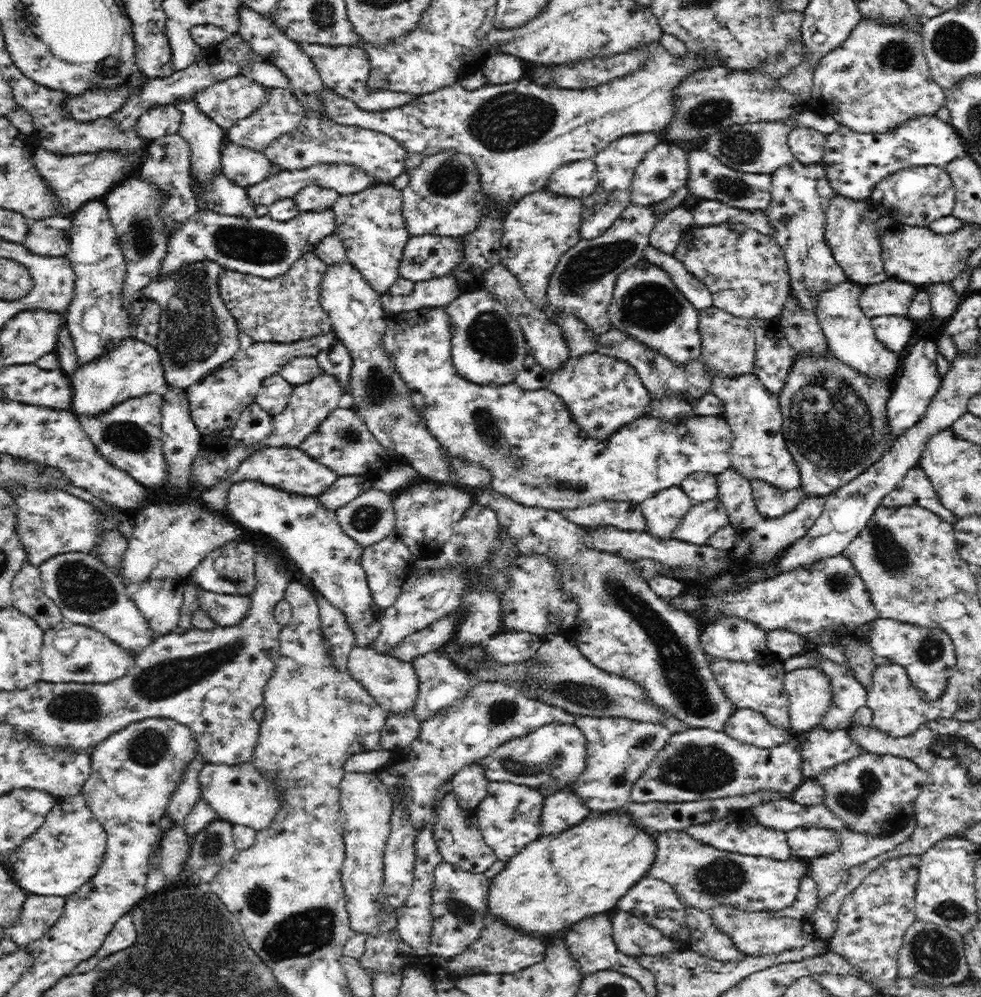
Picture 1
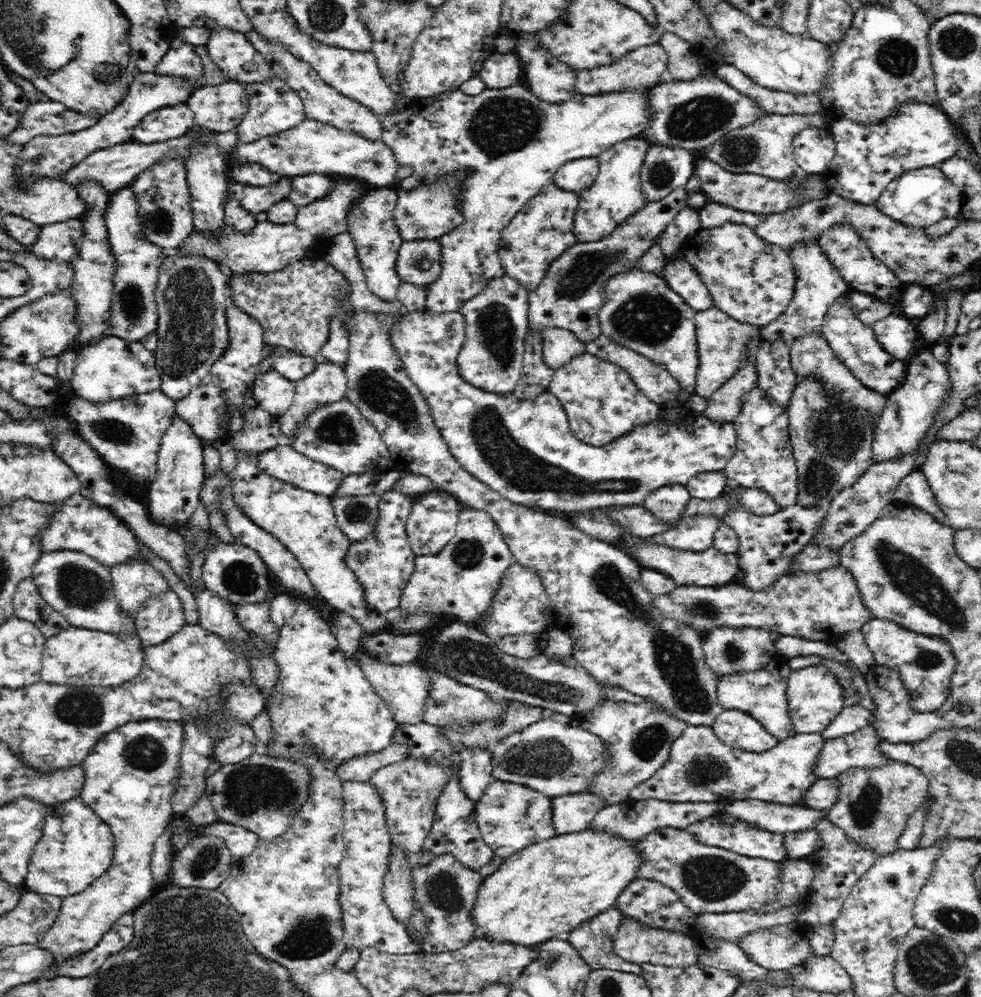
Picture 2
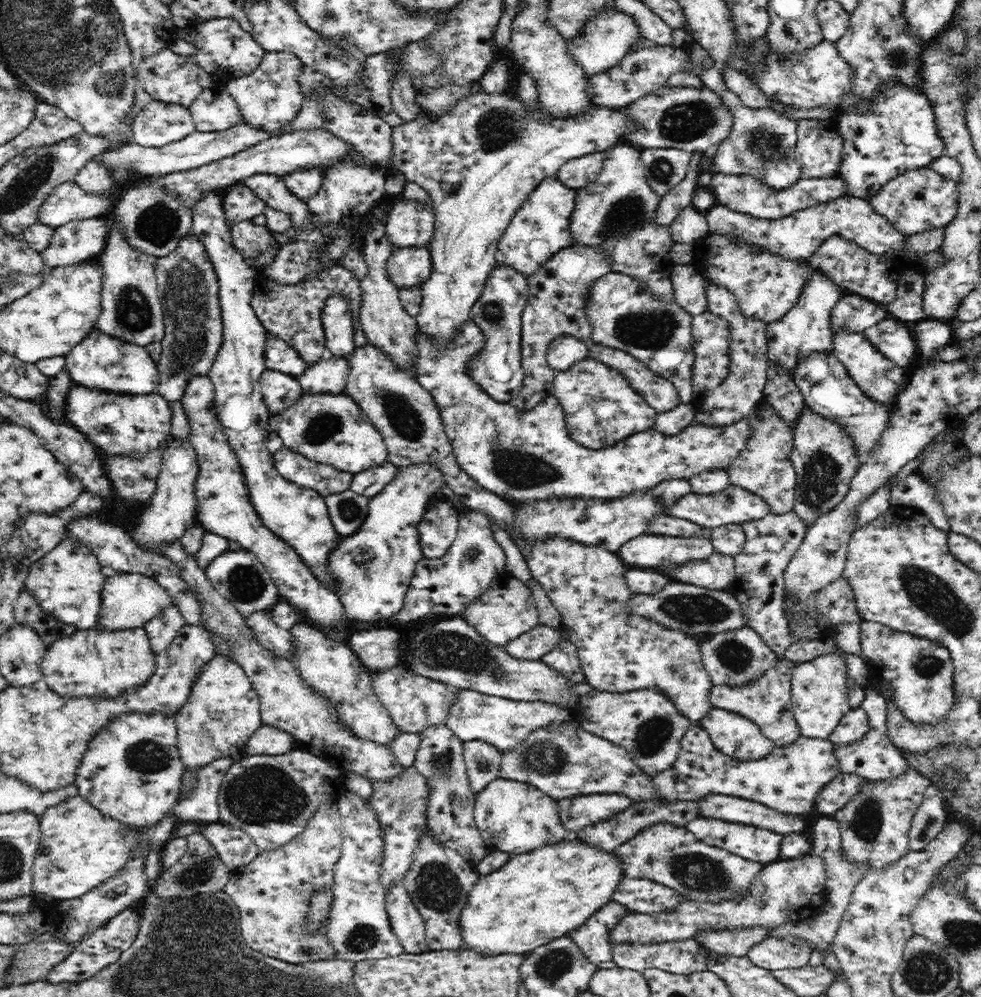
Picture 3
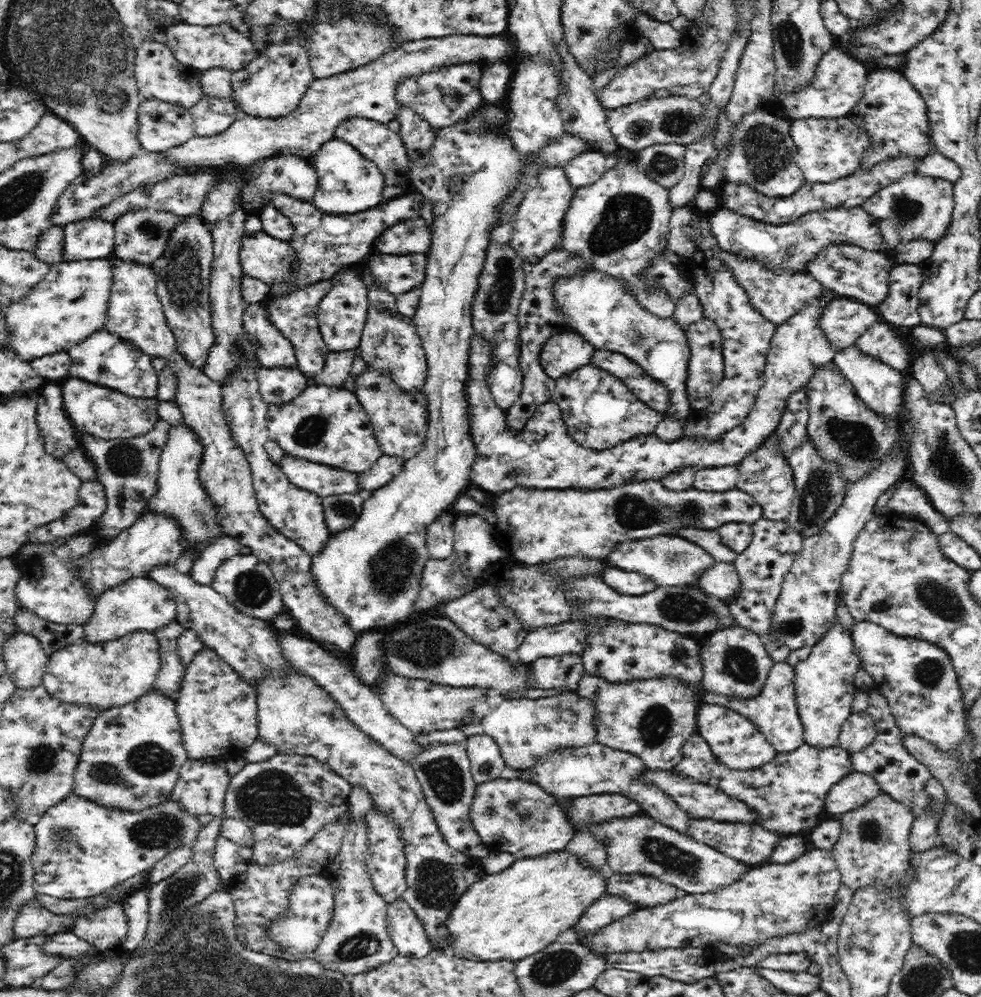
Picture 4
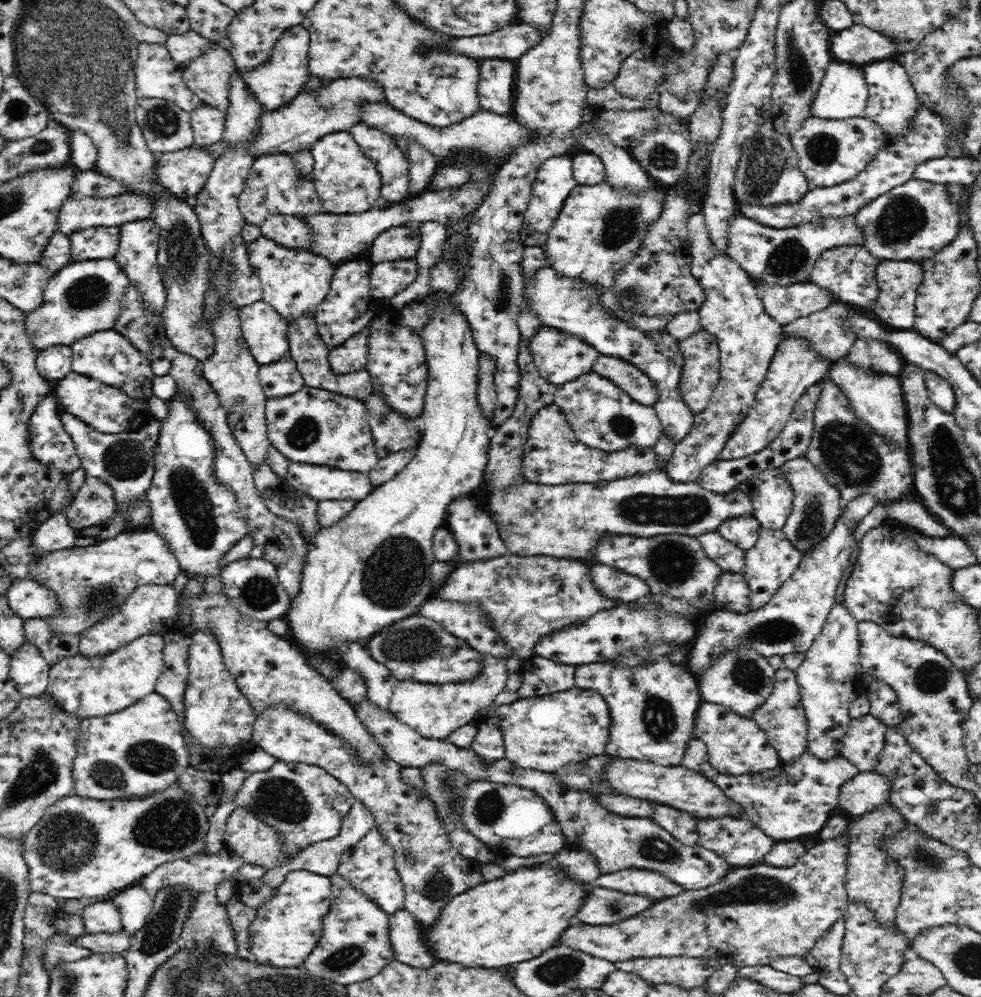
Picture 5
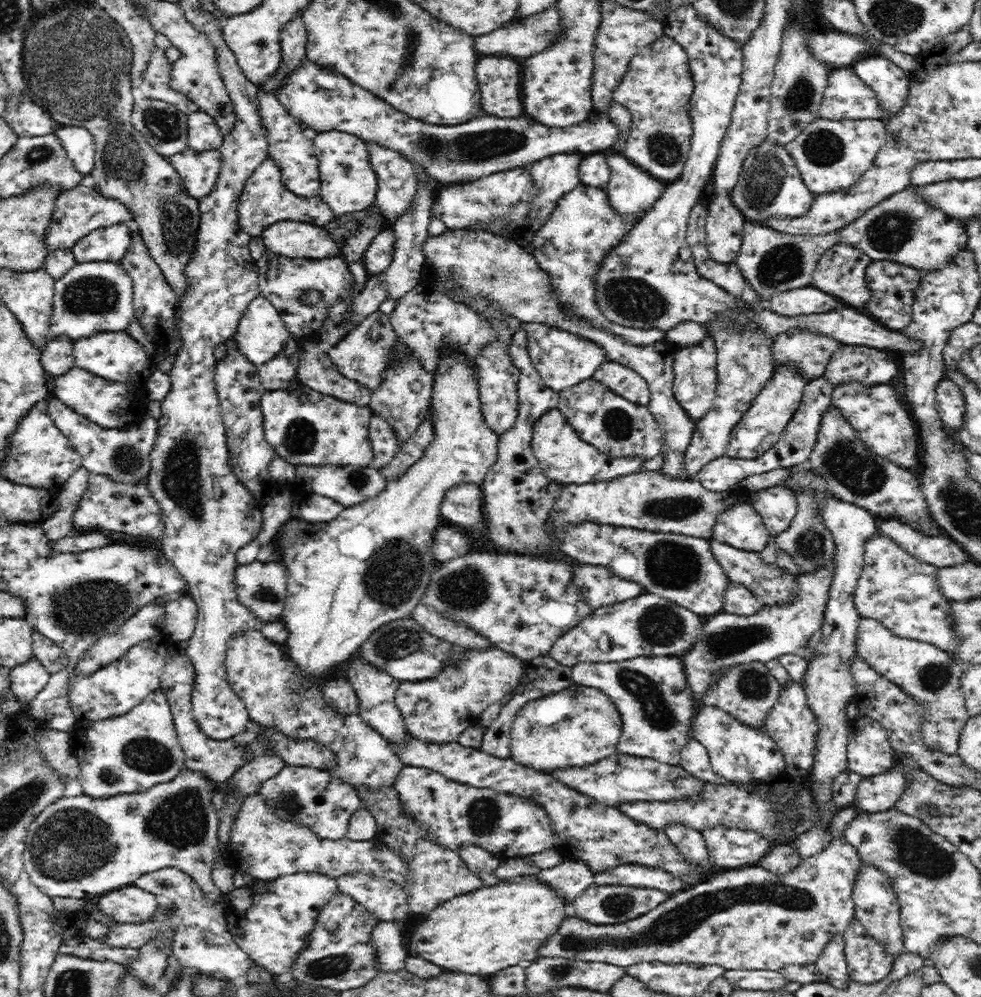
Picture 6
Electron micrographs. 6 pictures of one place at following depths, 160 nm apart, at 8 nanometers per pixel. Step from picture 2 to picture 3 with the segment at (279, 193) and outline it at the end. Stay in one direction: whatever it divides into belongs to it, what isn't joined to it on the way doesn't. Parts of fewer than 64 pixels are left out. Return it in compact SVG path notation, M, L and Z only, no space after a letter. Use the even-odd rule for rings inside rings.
M244 181L224 188L224 202L229 222L240 218L252 219L265 212L267 202L258 196Z

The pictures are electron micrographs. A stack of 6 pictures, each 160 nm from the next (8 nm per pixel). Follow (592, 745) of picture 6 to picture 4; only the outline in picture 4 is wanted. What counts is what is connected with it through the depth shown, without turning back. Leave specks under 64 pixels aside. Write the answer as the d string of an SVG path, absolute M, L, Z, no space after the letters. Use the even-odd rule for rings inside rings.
M569 690L567 693L558 693L557 695L537 699L523 697L508 699L502 694L486 691L464 710L464 714L455 723L455 728L462 732L462 736L466 738L476 737L477 735L492 737L498 745L507 766L518 769L534 766L535 759L539 755L546 755L546 752L552 746L582 746L583 743L595 740L594 725L591 724L593 713L590 701L578 696L577 691Z

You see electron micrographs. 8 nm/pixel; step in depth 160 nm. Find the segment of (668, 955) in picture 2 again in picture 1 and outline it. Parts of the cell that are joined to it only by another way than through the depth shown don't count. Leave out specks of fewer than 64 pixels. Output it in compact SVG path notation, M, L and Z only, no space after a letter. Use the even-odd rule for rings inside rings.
M614 908L609 914L614 942L620 952L635 957L640 953L658 954L672 950L675 945L683 945L667 939L660 930L632 913Z

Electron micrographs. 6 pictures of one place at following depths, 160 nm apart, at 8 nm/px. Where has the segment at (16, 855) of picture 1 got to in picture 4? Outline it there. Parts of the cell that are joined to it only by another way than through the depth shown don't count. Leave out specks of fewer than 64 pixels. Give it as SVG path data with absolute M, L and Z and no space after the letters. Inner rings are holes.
M72 792L41 815L35 826L37 835L36 852L33 856L35 893L72 900L86 900L112 889L116 884L124 884L125 880L142 870L152 870L159 860L165 858L175 847L192 848L196 834L201 828L197 817L186 812L172 799L164 805L155 806L141 813L128 813L120 809L107 809L89 798Z

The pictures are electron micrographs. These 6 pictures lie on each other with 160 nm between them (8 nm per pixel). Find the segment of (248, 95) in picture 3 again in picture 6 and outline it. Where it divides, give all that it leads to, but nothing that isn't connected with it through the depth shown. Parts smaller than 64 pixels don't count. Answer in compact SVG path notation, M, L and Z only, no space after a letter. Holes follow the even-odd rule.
M302 18L289 22L279 33L281 39L280 59L274 74L264 78L258 84L259 91L266 96L278 97L282 89L292 81L292 78L307 61L308 31Z

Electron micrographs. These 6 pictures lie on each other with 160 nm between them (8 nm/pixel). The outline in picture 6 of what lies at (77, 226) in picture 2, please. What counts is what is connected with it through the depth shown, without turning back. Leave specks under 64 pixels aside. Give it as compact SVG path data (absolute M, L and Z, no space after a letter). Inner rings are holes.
M128 224L100 227L74 242L72 249L78 263L119 261L130 244Z

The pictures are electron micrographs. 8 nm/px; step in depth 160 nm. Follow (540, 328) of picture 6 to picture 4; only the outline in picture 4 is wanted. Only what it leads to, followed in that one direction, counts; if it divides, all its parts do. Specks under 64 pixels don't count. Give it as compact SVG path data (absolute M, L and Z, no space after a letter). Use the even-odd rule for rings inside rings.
M570 331L550 337L542 350L542 367L556 379L591 363L594 346L580 333Z

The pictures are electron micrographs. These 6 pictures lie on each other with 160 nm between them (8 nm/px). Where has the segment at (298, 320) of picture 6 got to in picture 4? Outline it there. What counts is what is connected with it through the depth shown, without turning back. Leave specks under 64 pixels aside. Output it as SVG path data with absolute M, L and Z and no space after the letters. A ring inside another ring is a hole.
M263 229L240 238L240 264L248 279L260 280L271 285L274 294L296 290L279 279L290 268L290 245L288 240L274 238ZM275 280L275 281L274 281Z

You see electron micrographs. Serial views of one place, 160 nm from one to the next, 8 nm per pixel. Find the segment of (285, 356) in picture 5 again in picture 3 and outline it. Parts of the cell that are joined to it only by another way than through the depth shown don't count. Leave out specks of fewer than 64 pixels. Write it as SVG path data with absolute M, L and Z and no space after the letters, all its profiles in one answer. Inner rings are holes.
M270 337L266 346L265 366L266 369L278 371L296 379L311 365L300 358L298 352L284 341Z

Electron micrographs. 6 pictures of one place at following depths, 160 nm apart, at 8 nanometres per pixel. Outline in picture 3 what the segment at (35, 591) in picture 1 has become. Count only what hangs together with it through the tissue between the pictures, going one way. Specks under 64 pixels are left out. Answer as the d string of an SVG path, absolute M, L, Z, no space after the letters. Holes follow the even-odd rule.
M26 588L13 602L13 613L15 622L34 628L46 645L77 630L73 625L58 620L56 616L44 610L39 600Z

